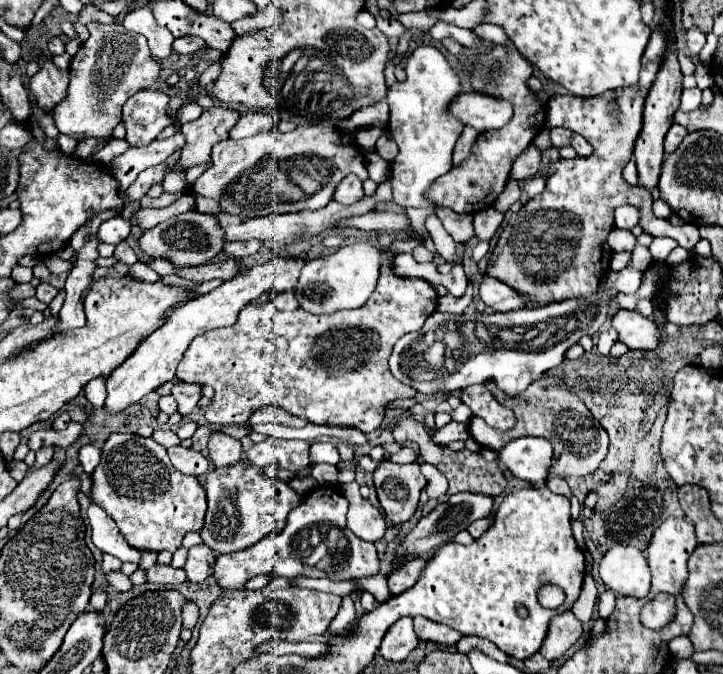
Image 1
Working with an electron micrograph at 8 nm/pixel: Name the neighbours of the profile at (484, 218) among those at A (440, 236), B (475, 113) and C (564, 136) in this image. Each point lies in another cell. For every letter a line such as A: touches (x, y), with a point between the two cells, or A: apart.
A: apart
B: apart
C: apart

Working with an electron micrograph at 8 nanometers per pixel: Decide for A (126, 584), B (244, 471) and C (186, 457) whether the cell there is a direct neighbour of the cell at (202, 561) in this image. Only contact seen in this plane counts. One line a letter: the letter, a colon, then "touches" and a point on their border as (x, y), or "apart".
A: apart
B: touches (210, 547)
C: apart

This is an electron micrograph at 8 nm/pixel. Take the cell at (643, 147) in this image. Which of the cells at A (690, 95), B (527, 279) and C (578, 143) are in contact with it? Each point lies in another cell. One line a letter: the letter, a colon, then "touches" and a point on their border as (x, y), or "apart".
A: touches (680, 98)
B: touches (647, 96)
C: apart

